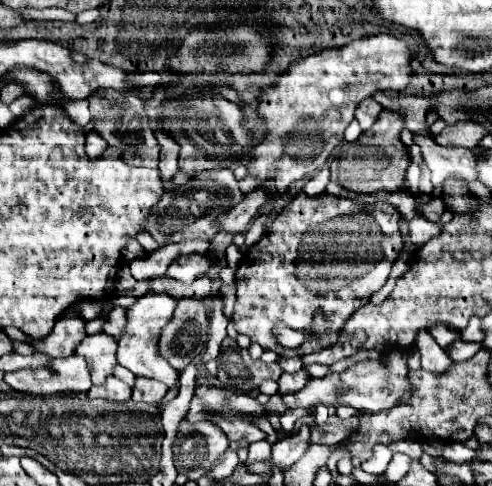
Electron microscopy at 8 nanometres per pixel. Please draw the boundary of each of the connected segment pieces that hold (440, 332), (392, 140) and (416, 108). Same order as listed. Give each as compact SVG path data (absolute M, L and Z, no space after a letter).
M433 326L433 328L429 328L429 332L431 332L433 338L437 340L437 344L443 346L445 350L451 350L453 342L461 338L459 332L453 330L453 328L449 328L449 326Z
M383 110L379 120L373 124L373 128L369 132L365 132L359 138L359 142L369 144L369 146L381 146L381 148L401 146L401 140L399 140L401 130L403 130L403 116Z
M379 92L375 94L375 100L381 102L385 108L393 108L393 110L403 110L405 112L405 128L411 130L413 134L425 134L431 140L435 140L435 136L429 130L429 124L425 120L425 112L429 108L429 98L421 100L415 96L397 96L393 92Z

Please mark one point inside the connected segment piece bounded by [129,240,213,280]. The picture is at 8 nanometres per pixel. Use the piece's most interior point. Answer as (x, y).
(154, 264)

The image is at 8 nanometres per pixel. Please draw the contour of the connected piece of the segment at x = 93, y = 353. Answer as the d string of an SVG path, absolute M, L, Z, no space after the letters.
M93 334L77 346L75 354L85 356L87 366L91 370L93 384L103 384L109 374L113 374L113 368L117 366L117 340L109 334Z

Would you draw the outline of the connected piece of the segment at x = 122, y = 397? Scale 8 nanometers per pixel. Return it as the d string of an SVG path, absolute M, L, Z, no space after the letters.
M109 376L103 386L91 386L87 394L91 399L101 398L111 402L125 402L131 398L131 388L125 382L117 380L115 376Z

